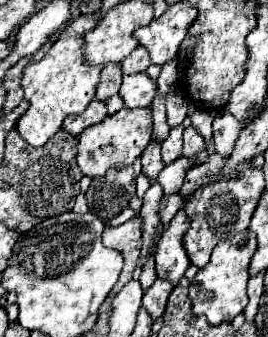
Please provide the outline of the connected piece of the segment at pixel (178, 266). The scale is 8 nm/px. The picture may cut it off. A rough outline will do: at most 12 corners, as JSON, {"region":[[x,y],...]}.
{"region":[[181,208],[157,244],[157,278],[173,286],[191,264],[181,244],[189,218]]}

